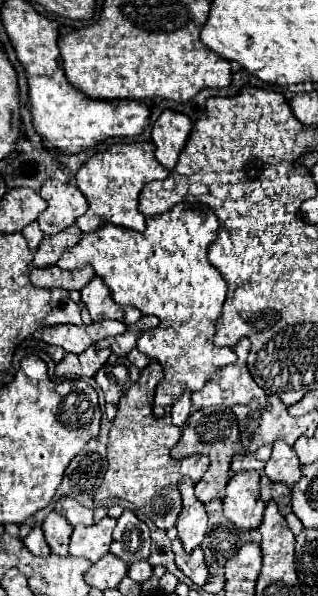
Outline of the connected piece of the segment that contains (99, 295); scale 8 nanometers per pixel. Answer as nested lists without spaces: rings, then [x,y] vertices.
[[[95,276],[87,286],[81,288],[81,300],[87,304],[93,322],[111,318],[111,320],[121,320],[129,326],[141,318],[141,312],[135,306],[121,306],[113,302],[111,290],[101,276]]]

